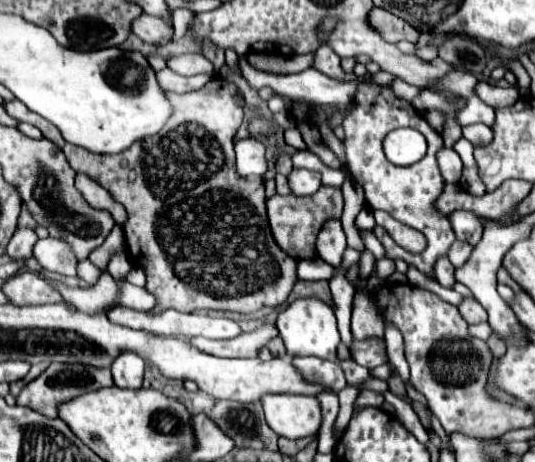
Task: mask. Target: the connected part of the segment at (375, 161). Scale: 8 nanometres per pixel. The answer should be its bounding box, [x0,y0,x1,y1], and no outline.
[342,83,456,275]

